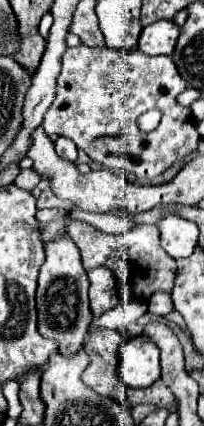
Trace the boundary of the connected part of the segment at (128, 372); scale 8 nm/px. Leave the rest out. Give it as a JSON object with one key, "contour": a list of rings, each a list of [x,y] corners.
{"contour":[[[148,335],[130,337],[118,347],[118,377],[134,389],[160,379],[160,351]]]}

